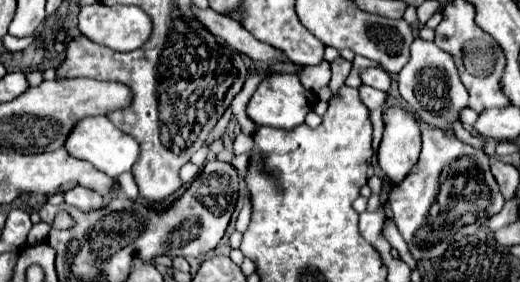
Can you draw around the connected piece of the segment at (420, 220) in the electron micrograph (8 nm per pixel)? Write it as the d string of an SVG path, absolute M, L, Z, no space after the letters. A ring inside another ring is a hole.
M424 128L422 130L422 152L420 152L420 160L416 162L416 168L410 170L410 174L402 180L402 184L394 186L390 190L390 198L388 198L388 204L392 208L392 214L394 214L394 222L400 230L400 234L404 236L404 240L408 242L410 246L410 252L416 260L420 258L432 258L432 248L424 248L424 246L418 246L418 244L410 244L414 240L414 236L418 234L418 230L426 224L426 218L428 218L428 212L432 208L432 204L436 202L436 196L438 196L438 180L440 180L440 174L446 166L450 166L450 162L462 158L462 156L468 156L468 158L474 158L480 149L474 148L458 138L454 138L454 132L442 132L440 128Z

